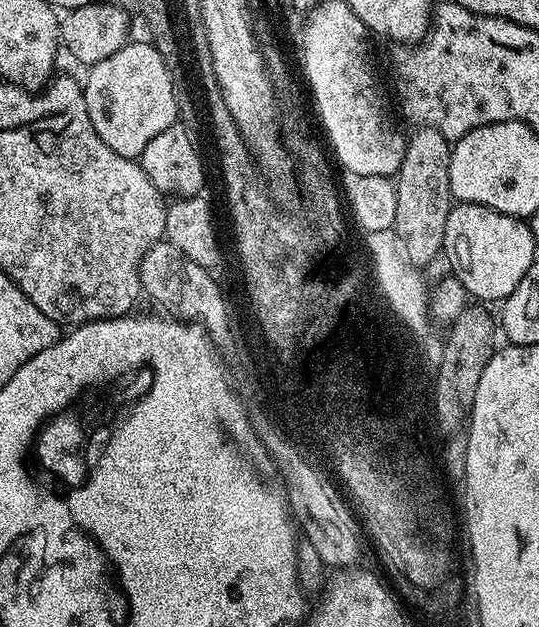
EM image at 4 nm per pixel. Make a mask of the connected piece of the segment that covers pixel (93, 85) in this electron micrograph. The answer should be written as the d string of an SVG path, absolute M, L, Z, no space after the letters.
M128 42L109 58L92 65L88 72L89 77L83 80L87 114L91 114L95 134L99 134L115 154L140 158L151 138L178 123L171 74L153 44Z

